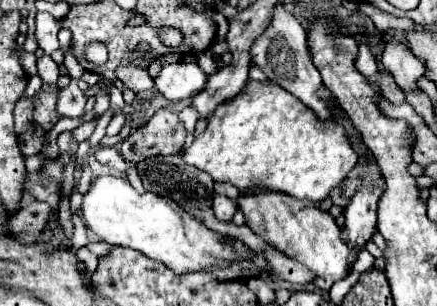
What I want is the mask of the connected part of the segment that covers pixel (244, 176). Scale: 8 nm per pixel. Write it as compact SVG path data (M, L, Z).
M249 79L237 97L221 103L221 107L217 107L211 115L213 117L209 117L207 129L195 137L189 149L185 149L183 159L185 163L209 173L215 181L235 185L241 193L255 187L269 187L295 199L319 203L329 197L329 191L337 187L359 161L359 155L353 151L343 125L339 125L335 119L321 121L297 97L287 93L277 83L271 83L269 79L261 83Z

